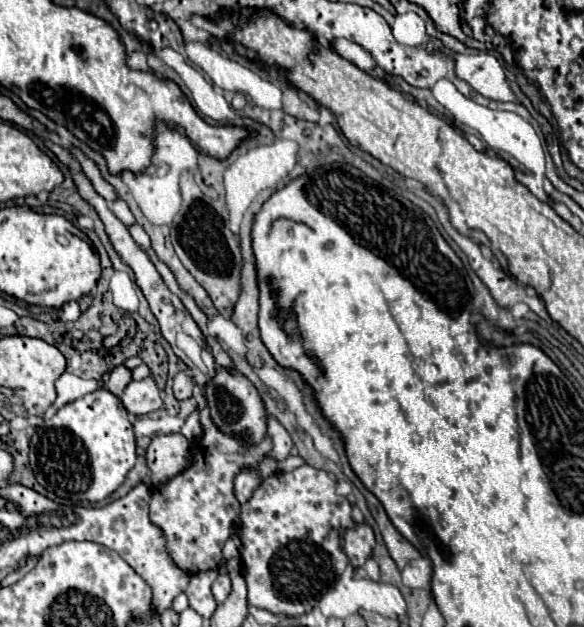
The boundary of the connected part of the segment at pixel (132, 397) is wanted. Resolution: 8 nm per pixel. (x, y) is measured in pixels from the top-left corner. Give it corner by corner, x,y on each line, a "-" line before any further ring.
152,377
128,383
128,387
120,399
122,399
126,411
132,415
146,415
146,413
158,411
162,407
160,389
156,387
156,381

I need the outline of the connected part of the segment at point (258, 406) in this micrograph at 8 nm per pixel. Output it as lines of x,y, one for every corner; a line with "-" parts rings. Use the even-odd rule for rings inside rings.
218,367
216,377
208,381
206,399
208,399
210,413
212,413
212,421
216,423
220,431
230,433
230,435
248,437
252,443
262,441
262,437
266,435
266,409
264,409
264,403
256,387
244,375
240,375
238,371
228,373
226,369

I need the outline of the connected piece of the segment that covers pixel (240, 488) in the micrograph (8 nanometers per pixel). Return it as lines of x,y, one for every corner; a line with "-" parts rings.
244,471
244,473
240,473
240,475
236,477
236,481
234,481
234,493
236,493
238,501
240,501
240,503
248,501
248,499
252,497
254,489
256,489
260,483
262,483
262,477
260,477
256,471

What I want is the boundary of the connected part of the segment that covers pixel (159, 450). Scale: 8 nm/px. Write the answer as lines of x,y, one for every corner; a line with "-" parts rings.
156,435
148,447
146,461
152,483
162,483
190,465
190,443
184,435

